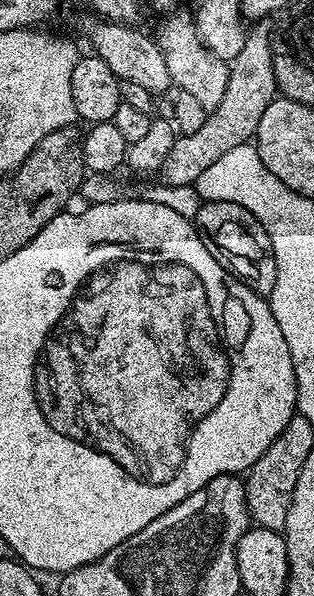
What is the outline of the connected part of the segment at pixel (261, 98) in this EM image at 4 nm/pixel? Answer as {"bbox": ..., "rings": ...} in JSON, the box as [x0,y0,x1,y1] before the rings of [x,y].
{"bbox":[158,19,278,186],"rings":[[[262,19],[253,23],[247,29],[247,36],[242,49],[240,49],[238,56],[229,63],[229,80],[223,99],[220,100],[220,104],[217,105],[214,111],[207,113],[204,124],[202,124],[196,132],[181,134],[176,138],[170,152],[168,152],[166,156],[166,160],[163,162],[163,166],[158,171],[163,183],[174,186],[195,185],[201,173],[203,173],[209,165],[216,164],[221,156],[224,156],[229,149],[250,142],[257,135],[260,119],[264,116],[265,109],[268,108],[268,104],[270,104],[272,99],[277,97],[278,94],[274,66],[274,27],[272,28],[271,24],[272,22],[269,19]]]}

